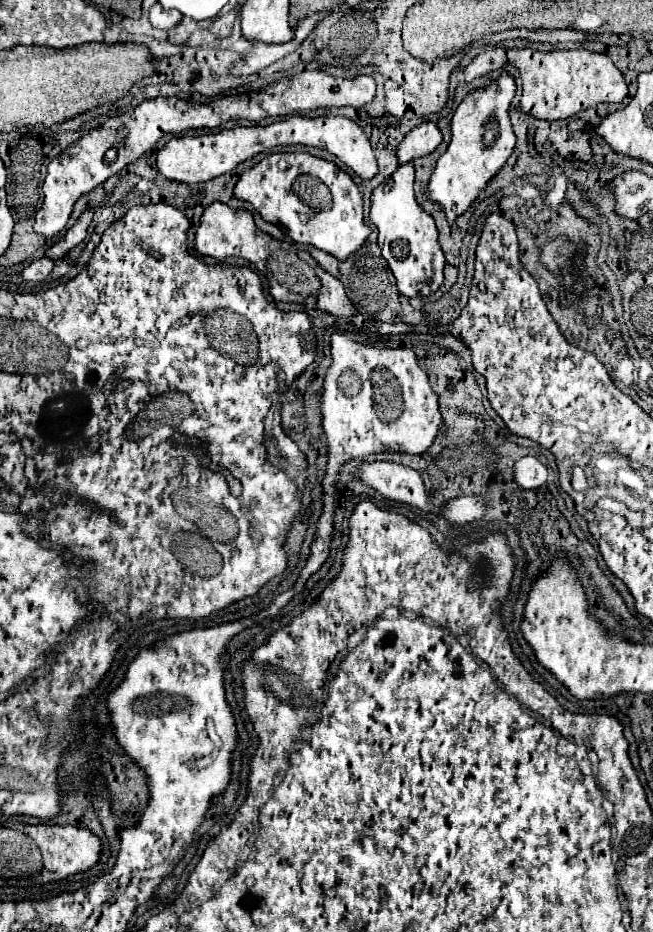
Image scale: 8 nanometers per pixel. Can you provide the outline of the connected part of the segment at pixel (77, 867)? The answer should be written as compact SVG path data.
M27 825L27 835L37 843L37 849L41 849L41 879L43 881L59 881L69 875L81 873L93 867L99 859L101 843L89 829L69 827L69 825Z

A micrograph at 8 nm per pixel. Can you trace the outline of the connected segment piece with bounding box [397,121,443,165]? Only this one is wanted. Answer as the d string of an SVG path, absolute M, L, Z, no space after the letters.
M425 121L419 127L411 129L403 141L397 145L397 161L399 165L409 163L415 157L423 157L429 155L439 143L443 141L441 131L435 127L435 123Z

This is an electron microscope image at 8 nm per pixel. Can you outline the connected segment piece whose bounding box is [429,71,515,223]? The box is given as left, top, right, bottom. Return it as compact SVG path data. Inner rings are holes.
M501 71L493 83L471 91L457 107L451 119L451 143L447 151L437 159L437 165L429 179L429 199L439 203L453 223L479 195L485 183L505 165L513 147L515 133L509 121L509 105L515 97L515 79Z

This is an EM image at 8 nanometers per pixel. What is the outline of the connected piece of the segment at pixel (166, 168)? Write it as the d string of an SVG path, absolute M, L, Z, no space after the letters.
M293 115L289 119L265 125L265 127L235 127L225 129L213 135L201 135L201 137L173 137L165 143L165 147L157 153L157 169L173 181L179 183L203 183L209 179L215 179L231 169L235 169L241 161L263 153L277 145L309 145L319 147L341 159L349 169L353 169L361 179L371 179L377 173L377 159L373 155L373 149L369 145L367 135L363 129L353 123L347 117L301 117Z

